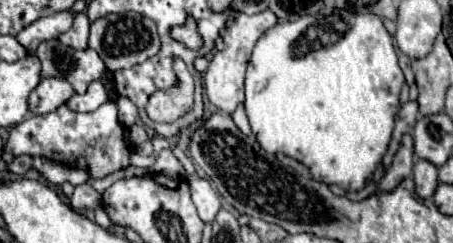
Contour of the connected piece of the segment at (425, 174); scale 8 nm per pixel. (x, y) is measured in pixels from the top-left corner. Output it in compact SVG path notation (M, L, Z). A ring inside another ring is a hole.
M417 160L413 178L415 178L415 192L419 198L433 196L433 192L437 188L437 166L435 164L431 164L427 160Z

